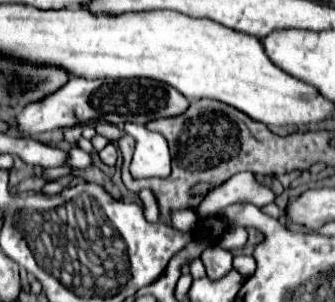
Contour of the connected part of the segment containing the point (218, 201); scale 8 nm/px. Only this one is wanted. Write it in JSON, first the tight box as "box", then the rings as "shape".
{"box":[197,173,275,215],"shape":[[[237,173],[217,189],[213,189],[197,207],[201,215],[217,215],[225,205],[233,205],[237,201],[249,201],[257,207],[269,205],[275,201],[275,193],[261,185],[251,173]]]}

